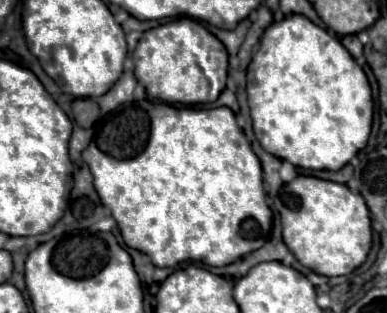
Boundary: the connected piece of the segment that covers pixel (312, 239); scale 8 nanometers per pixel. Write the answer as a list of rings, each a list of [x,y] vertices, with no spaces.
[[[299,175],[285,183],[273,201],[281,215],[283,241],[307,269],[337,277],[357,269],[371,249],[371,217],[365,199],[347,185]]]

